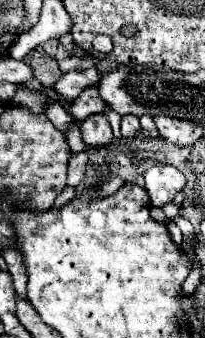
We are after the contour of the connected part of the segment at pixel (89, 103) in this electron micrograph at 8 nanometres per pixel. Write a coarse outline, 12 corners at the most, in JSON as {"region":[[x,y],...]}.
{"region":[[86,87],[70,105],[74,119],[106,111],[96,87]]}

